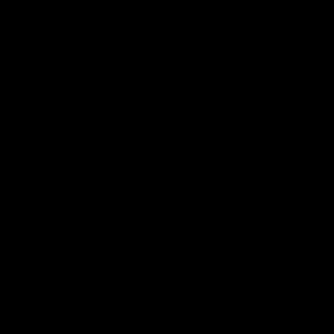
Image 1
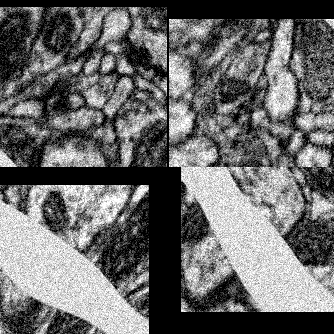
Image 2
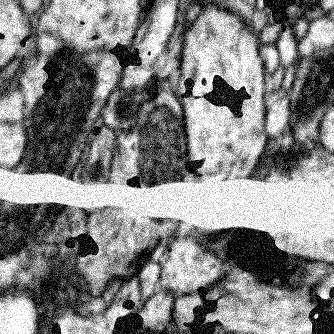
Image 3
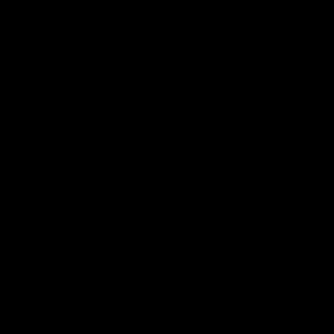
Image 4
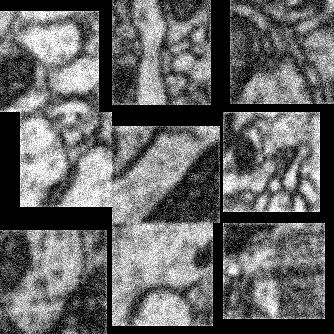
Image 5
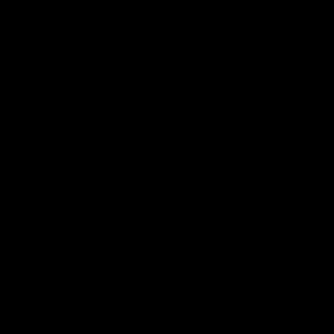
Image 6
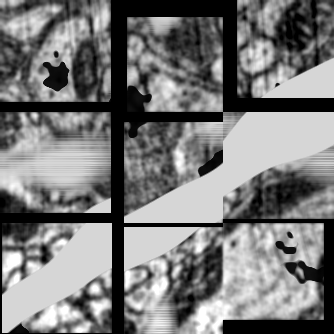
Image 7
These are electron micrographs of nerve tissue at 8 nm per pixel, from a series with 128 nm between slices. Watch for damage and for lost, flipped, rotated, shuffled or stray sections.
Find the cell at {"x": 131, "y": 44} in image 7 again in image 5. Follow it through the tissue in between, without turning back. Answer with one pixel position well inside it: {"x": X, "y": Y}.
{"x": 177, "y": 84}

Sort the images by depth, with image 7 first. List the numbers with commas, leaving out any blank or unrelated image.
7, 5, 2, 3

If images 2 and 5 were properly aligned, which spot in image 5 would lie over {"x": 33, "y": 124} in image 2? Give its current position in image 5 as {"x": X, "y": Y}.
{"x": 237, "y": 16}

